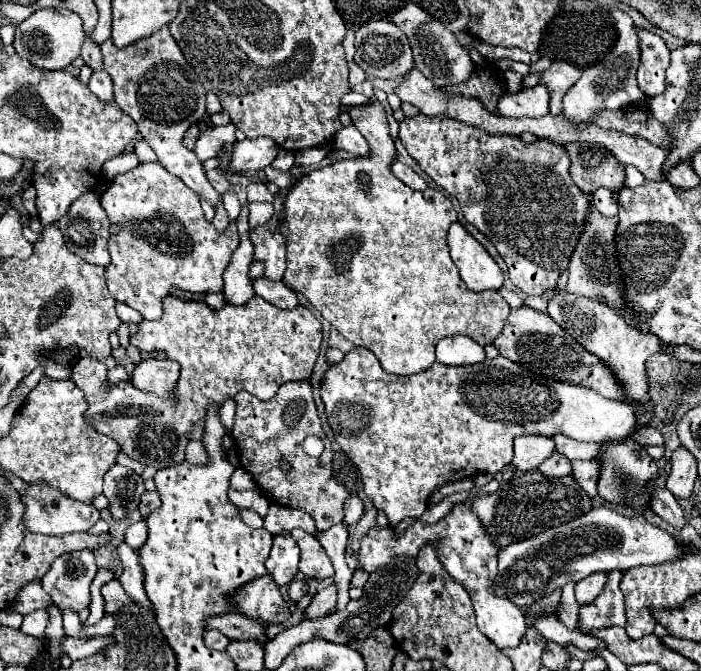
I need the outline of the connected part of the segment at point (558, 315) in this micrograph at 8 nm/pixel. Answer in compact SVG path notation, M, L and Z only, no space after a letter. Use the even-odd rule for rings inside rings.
M560 294L556 298L552 298L548 302L548 314L554 318L554 322L558 322L572 338L576 338L588 352L596 354L600 360L604 360L616 374L616 378L620 380L620 384L626 390L626 396L638 406L644 404L646 412L642 416L638 416L638 426L646 424L650 420L650 410L652 410L652 402L648 396L648 376L644 370L644 362L648 356L658 353L667 352L662 340L652 336L650 332L638 332L632 330L632 326L628 326L624 322L624 318L620 318L620 314L616 314L612 308L590 300L590 298L582 298L576 294Z

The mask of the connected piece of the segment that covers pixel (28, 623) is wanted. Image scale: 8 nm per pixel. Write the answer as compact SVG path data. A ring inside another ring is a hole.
M38 608L32 611L32 614L24 616L22 622L22 632L43 639L46 626L48 623L48 610L46 608Z

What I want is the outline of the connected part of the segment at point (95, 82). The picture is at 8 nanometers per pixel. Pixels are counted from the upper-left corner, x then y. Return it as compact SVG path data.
M98 70L90 78L90 90L104 102L114 100L114 90L112 90L112 78L108 78L108 72Z

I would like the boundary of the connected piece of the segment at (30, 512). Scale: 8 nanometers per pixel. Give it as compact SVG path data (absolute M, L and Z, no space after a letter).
M32 484L28 488L28 492L22 496L22 502L26 504L24 524L34 534L64 536L64 534L74 534L74 532L86 532L86 530L90 530L100 520L100 512L94 506L70 500L70 498L62 496L58 490L48 488L48 486Z

